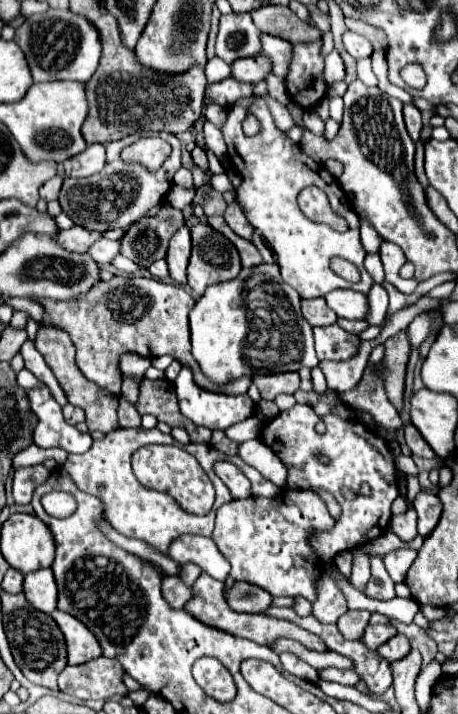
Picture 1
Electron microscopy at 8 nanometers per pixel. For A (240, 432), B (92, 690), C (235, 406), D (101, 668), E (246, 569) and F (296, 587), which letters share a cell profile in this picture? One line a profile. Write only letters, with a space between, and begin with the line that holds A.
A
B D
C
E F

